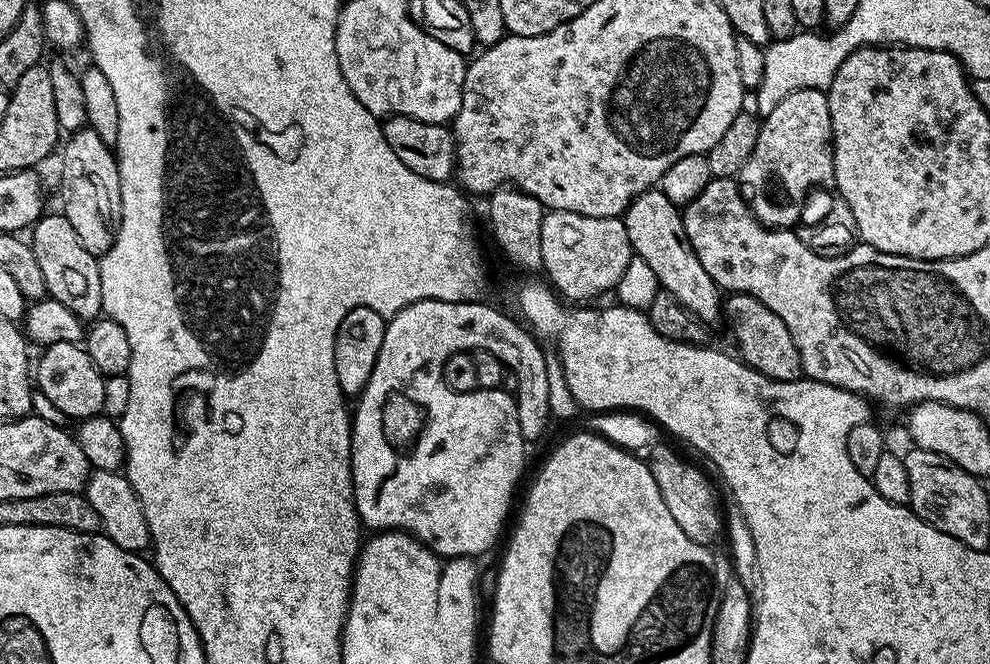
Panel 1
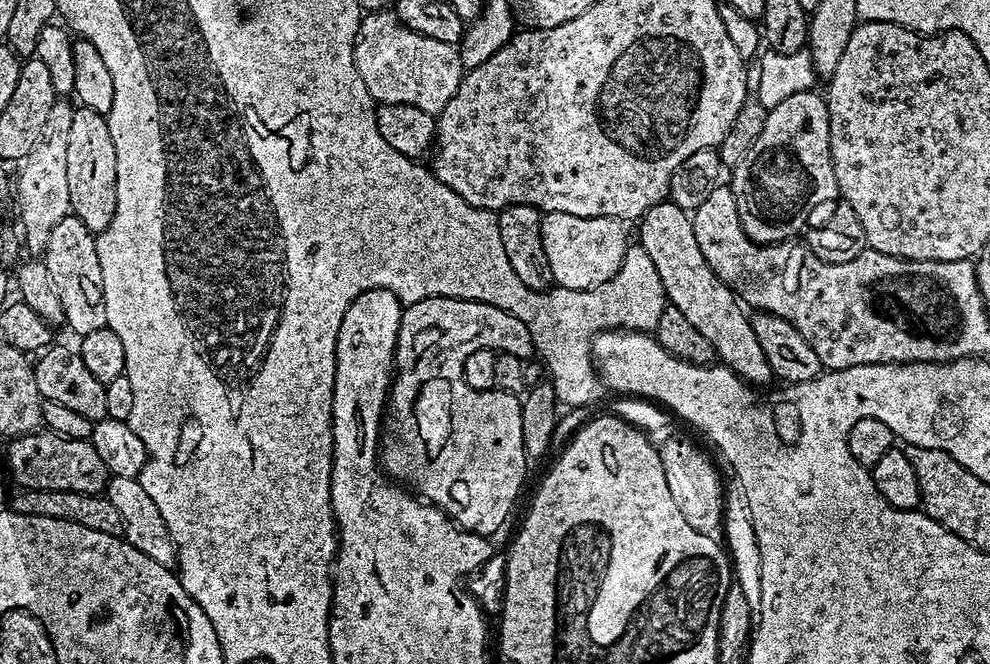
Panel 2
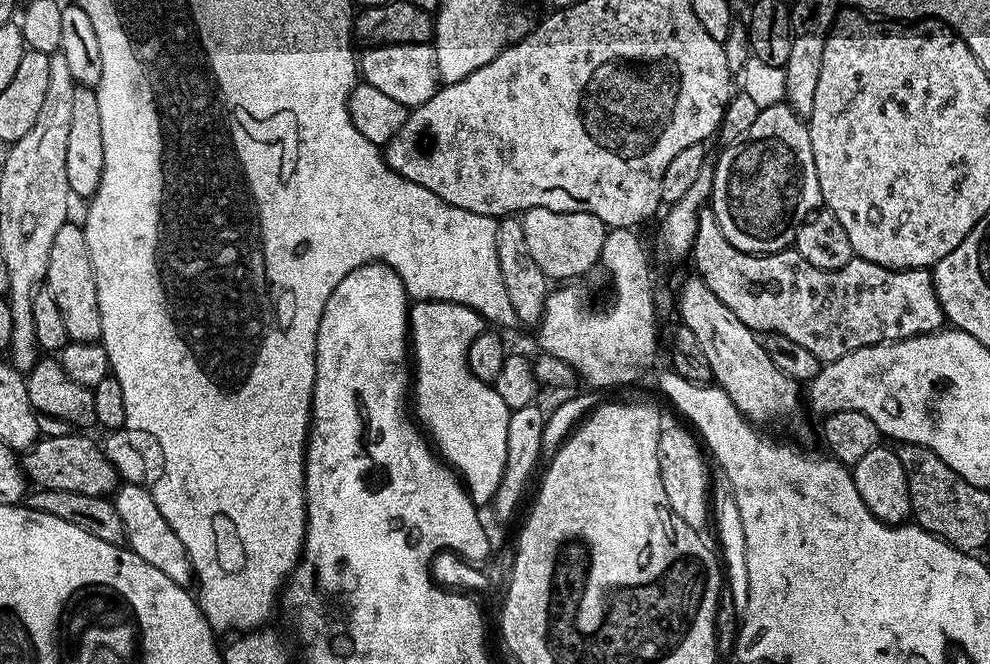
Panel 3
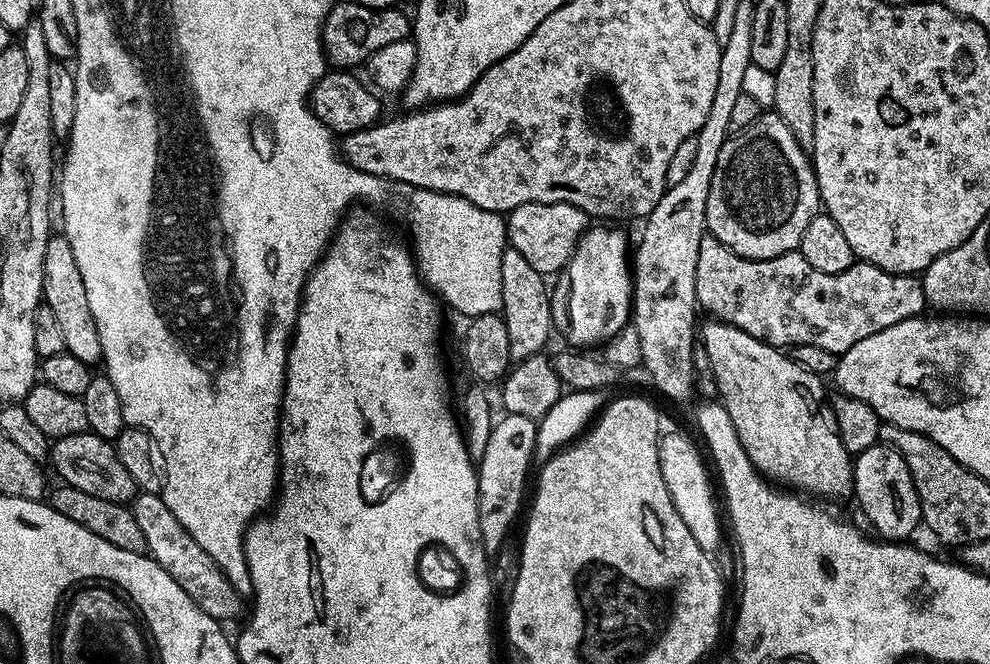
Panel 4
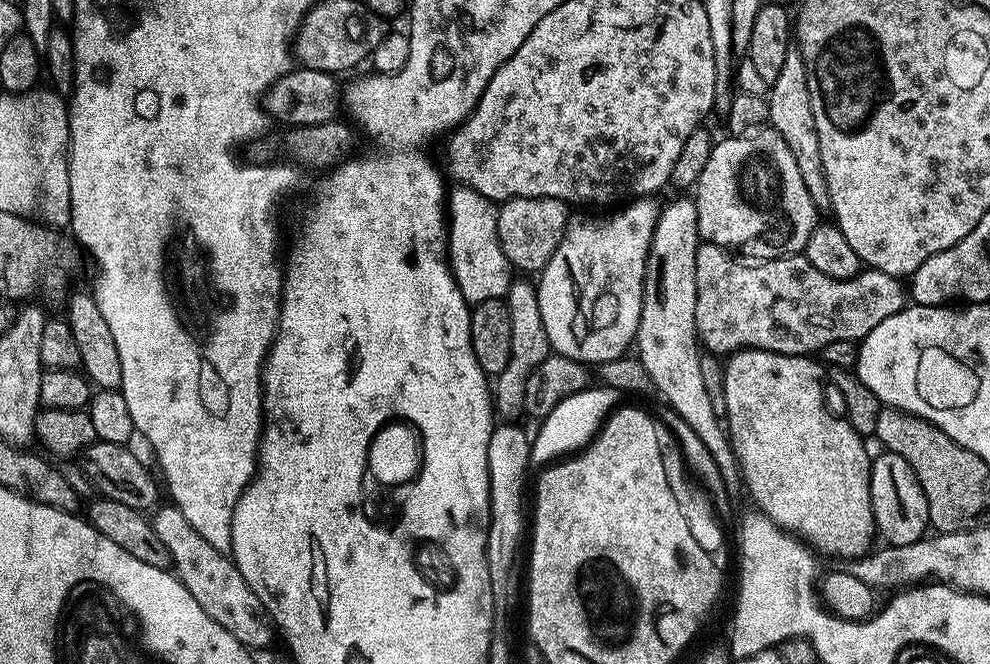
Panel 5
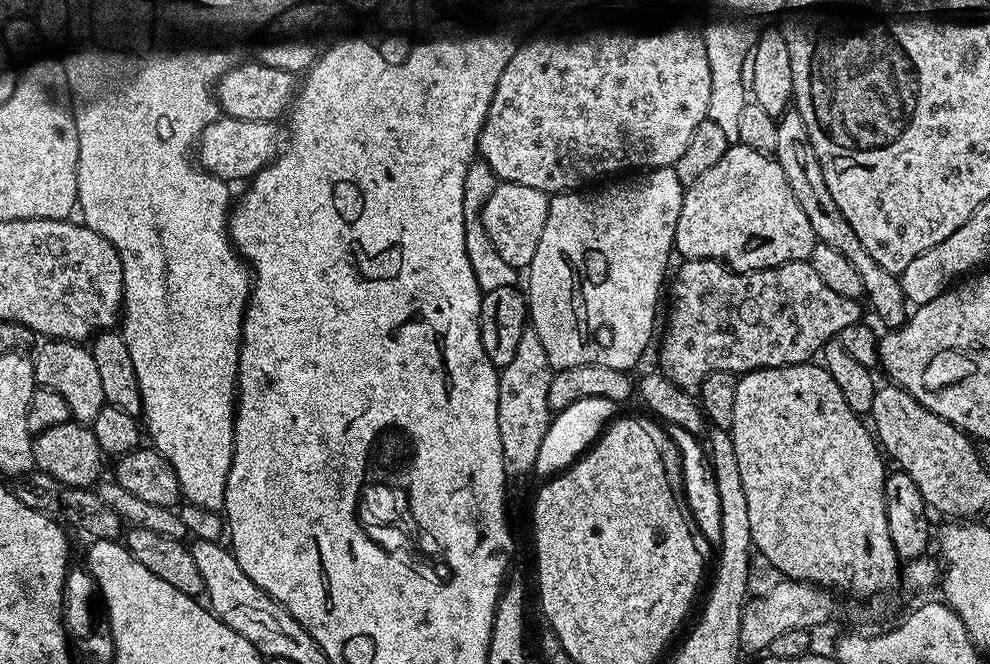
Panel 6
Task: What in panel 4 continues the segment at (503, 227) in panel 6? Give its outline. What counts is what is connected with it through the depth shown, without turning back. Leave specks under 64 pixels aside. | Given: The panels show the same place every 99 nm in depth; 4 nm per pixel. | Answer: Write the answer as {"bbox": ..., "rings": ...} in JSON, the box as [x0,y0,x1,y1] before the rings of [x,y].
{"bbox":[506,204,590,274],"rings":[[[523,204],[506,216],[506,240],[534,270],[542,274],[567,269],[576,244],[590,227],[590,217],[569,204]]]}

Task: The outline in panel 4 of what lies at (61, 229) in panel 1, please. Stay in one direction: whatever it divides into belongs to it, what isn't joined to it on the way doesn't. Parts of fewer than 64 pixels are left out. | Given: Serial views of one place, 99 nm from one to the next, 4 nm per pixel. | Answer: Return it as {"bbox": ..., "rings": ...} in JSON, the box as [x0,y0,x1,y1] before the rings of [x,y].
{"bbox":[43,234,104,366],"rings":[[[56,234],[49,239],[48,253],[44,255],[44,298],[43,303],[54,310],[54,318],[58,318],[58,327],[62,329],[64,351],[89,366],[101,363],[104,351],[98,338],[98,326],[94,322],[94,314],[90,314],[90,302],[86,302],[86,282],[82,282],[82,270],[78,270],[78,262],[74,262],[74,254],[70,242],[63,234]]]}

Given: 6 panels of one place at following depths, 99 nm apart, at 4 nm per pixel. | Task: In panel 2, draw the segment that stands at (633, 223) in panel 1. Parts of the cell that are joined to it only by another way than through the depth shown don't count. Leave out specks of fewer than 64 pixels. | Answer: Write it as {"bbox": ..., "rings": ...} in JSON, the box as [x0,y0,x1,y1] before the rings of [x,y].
{"bbox":[638,202,773,386],"rings":[[[671,202],[655,204],[645,216],[640,217],[638,227],[638,242],[646,254],[650,254],[650,262],[654,262],[658,278],[662,278],[669,305],[682,310],[690,326],[694,326],[694,330],[700,331],[710,346],[714,346],[719,363],[753,386],[771,381],[773,374],[758,340],[754,338],[752,321],[747,315],[744,317],[745,309],[738,303],[731,287],[719,280],[706,258],[702,258],[698,238],[694,238],[691,215]]]}

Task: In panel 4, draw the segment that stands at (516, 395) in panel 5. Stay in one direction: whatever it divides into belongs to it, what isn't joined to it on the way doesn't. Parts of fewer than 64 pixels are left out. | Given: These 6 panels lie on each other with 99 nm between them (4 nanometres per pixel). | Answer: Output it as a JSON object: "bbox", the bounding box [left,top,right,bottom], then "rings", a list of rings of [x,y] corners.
{"bbox":[502,247,554,362],"rings":[[[505,247],[502,254],[502,315],[506,322],[506,334],[510,334],[510,354],[519,362],[543,353],[548,339],[554,336],[552,323],[552,302],[549,285],[544,285],[545,277],[518,250]]]}

